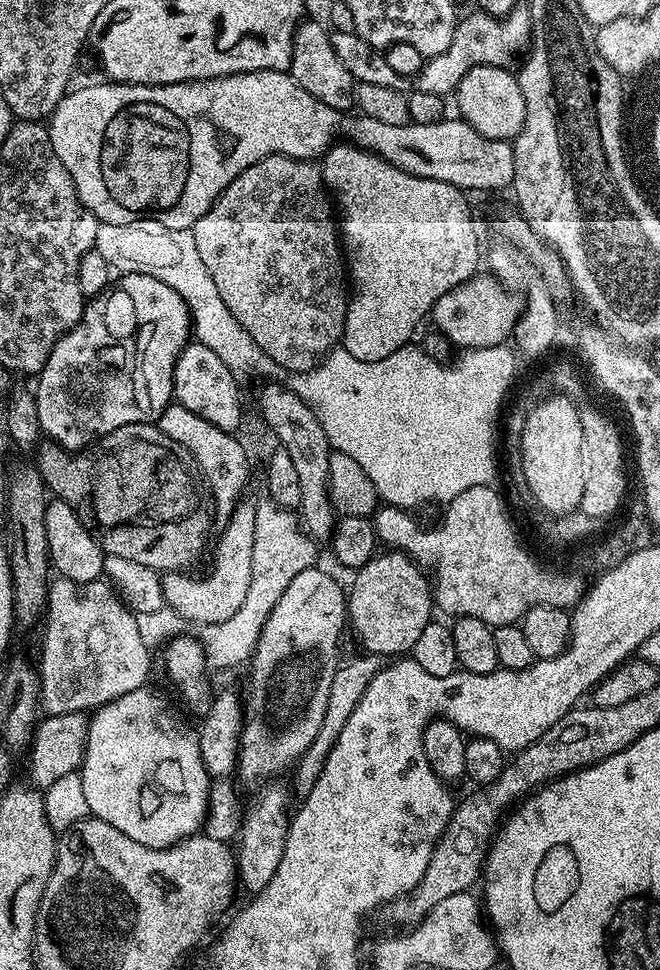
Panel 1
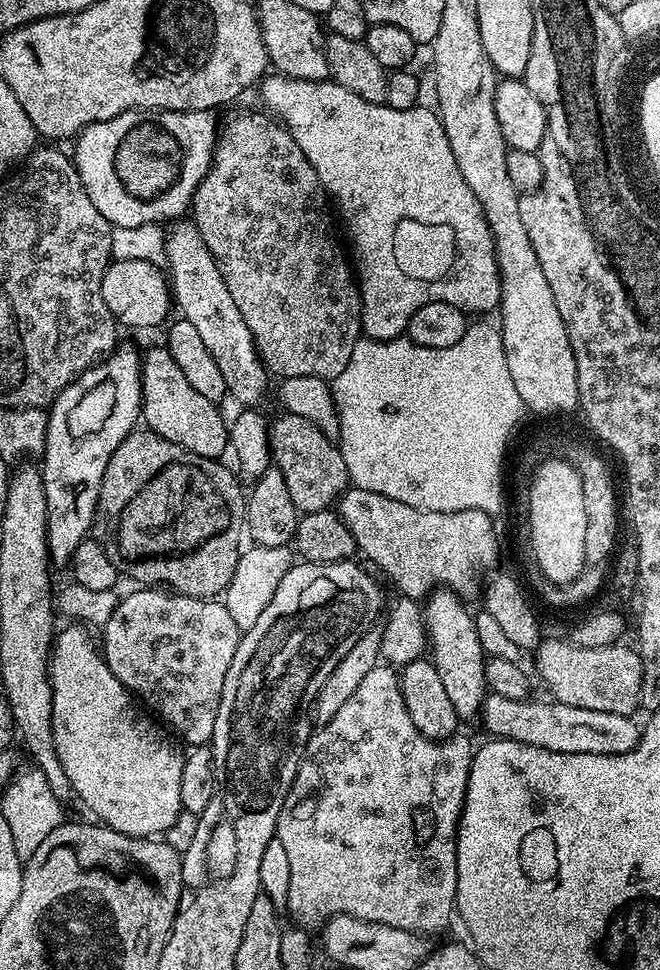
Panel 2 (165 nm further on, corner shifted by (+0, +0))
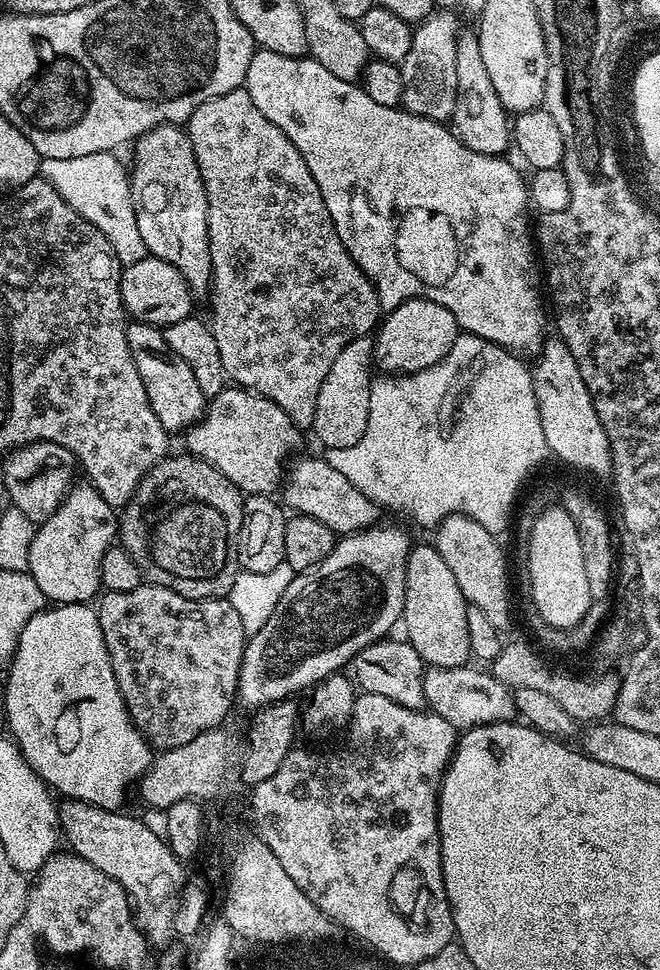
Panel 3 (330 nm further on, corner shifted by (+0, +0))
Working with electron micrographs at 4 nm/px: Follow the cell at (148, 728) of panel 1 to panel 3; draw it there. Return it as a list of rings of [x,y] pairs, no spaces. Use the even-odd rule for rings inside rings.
[[[87,603],[82,604],[62,604],[59,606],[48,606],[44,611],[30,618],[25,629],[22,630],[20,640],[17,642],[16,653],[10,664],[7,665],[8,685],[4,688],[4,712],[8,715],[8,728],[11,739],[14,741],[20,753],[28,759],[28,765],[32,767],[44,780],[45,784],[51,786],[61,797],[70,800],[85,800],[95,808],[107,808],[116,810],[121,807],[120,803],[128,796],[128,787],[130,789],[139,781],[154,759],[153,749],[147,740],[136,729],[132,723],[126,702],[118,690],[118,682],[114,678],[114,670],[110,662],[110,654],[106,650],[106,642],[102,638],[102,626],[100,625],[99,615],[95,611],[88,609]]]

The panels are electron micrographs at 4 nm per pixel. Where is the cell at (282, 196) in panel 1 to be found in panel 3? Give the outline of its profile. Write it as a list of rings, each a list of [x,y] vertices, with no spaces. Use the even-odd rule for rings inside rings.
[[[241,86],[230,90],[230,94],[222,94],[218,98],[210,98],[210,102],[202,102],[202,106],[198,106],[186,122],[186,131],[206,190],[208,237],[212,259],[210,327],[214,334],[214,342],[218,342],[218,354],[222,354],[225,377],[233,385],[247,388],[258,396],[272,400],[282,410],[286,410],[286,414],[295,422],[297,428],[311,429],[315,422],[318,392],[334,363],[334,358],[337,358],[338,354],[359,336],[369,335],[381,319],[382,309],[378,294],[364,271],[356,265],[354,258],[350,258],[346,246],[342,246],[342,238],[338,238],[336,227],[330,218],[330,210],[326,210],[326,202],[322,202],[322,190],[318,190],[318,182],[314,182],[314,174],[310,174],[310,166],[306,166],[294,142],[290,142],[290,138],[286,138],[286,134],[282,134],[282,130],[278,130],[278,126],[274,126],[274,122],[270,122],[270,118],[266,118],[262,110],[258,110],[258,106],[254,106],[254,98],[250,98],[247,87]]]

